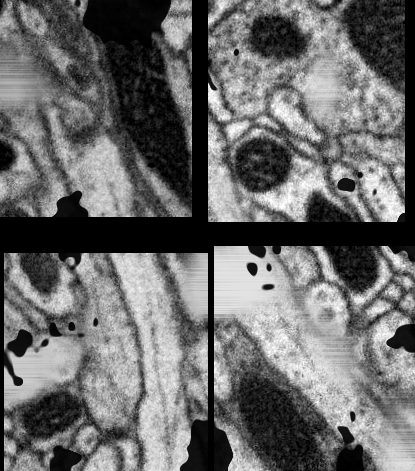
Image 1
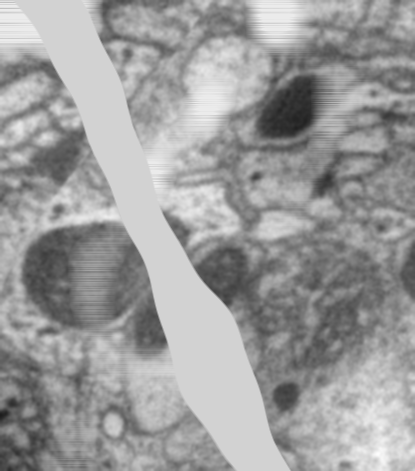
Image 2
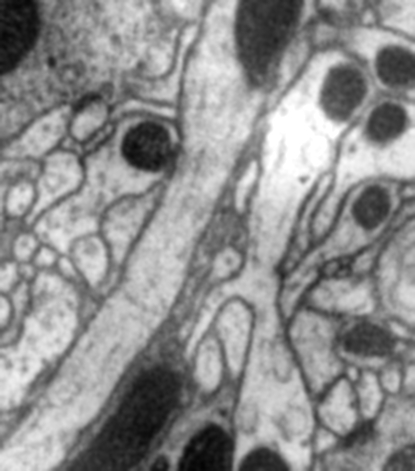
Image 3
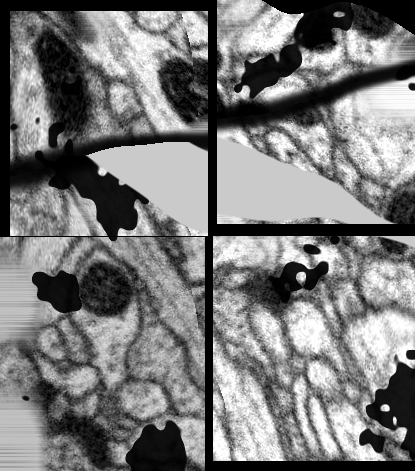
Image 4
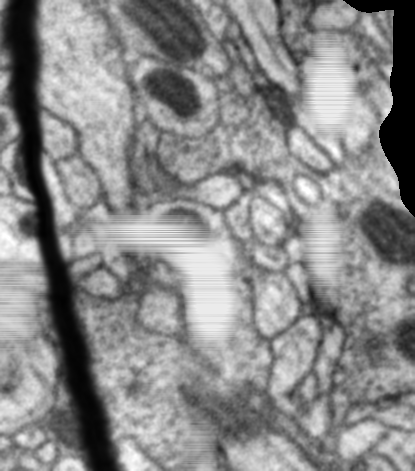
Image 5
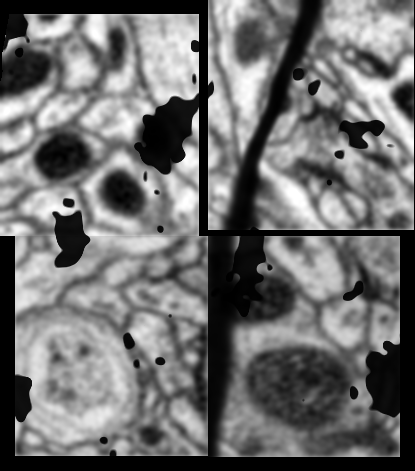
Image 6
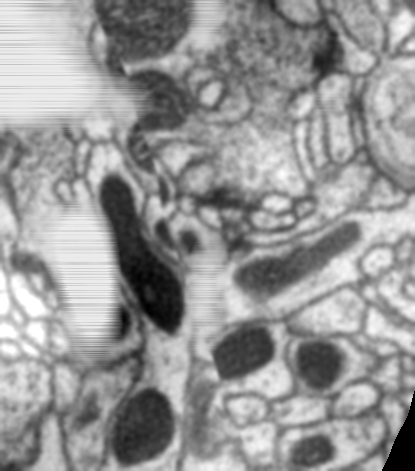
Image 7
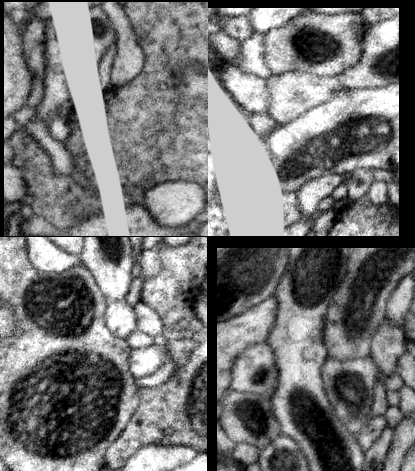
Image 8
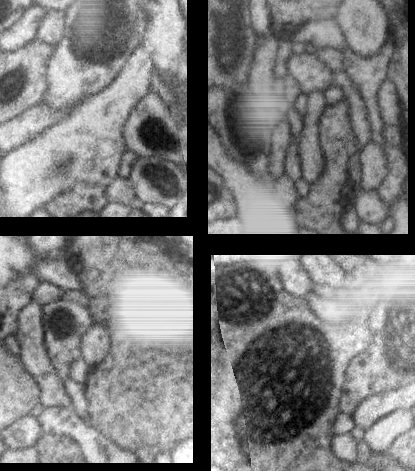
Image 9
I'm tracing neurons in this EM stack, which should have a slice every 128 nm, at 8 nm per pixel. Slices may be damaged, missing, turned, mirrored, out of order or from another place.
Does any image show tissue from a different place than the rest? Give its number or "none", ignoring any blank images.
2

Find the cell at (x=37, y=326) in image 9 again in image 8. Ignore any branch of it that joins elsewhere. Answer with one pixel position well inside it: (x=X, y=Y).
(x=32, y=34)

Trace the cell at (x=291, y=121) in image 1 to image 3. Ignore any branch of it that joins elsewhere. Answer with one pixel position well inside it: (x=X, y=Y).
(x=92, y=114)

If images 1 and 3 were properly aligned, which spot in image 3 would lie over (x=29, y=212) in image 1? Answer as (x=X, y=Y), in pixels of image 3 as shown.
(x=370, y=174)

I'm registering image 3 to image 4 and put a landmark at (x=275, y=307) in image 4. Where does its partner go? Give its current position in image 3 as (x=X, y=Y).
(x=235, y=290)

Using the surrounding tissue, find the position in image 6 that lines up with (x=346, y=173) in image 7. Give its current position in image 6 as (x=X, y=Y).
(x=141, y=311)

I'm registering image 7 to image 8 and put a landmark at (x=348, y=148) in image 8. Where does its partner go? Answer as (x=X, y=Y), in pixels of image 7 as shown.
(x=279, y=259)

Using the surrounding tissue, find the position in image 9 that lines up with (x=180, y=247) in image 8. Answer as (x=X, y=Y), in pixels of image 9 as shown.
(x=319, y=173)

